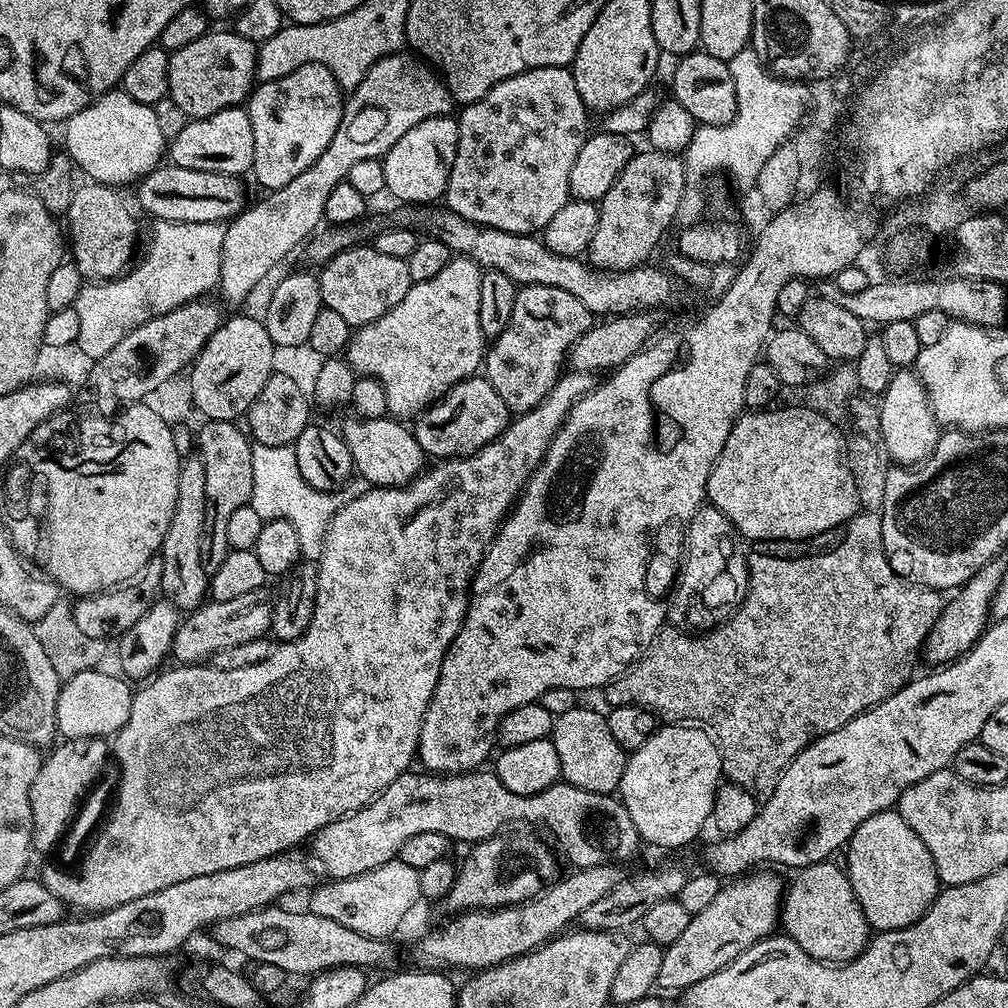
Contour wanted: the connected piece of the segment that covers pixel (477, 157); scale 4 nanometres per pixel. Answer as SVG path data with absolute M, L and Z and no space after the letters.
M567 67L535 68L534 70L526 70L522 74L514 74L495 84L486 95L478 98L478 102L465 104L459 111L458 150L454 154L454 166L450 170L448 185L443 194L446 206L462 218L475 224L485 224L488 228L497 228L503 232L513 232L523 236L543 233L550 218L554 218L554 214L558 214L558 210L562 210L562 206L566 206L569 202L570 170L574 166L574 158L578 158L578 150L582 150L585 140L590 135L590 127L588 128L590 109L582 102L582 94L578 94L578 86L574 86L571 71Z

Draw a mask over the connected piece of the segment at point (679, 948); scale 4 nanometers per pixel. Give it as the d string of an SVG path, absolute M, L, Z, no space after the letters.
M756 870L725 883L720 893L714 897L714 902L710 902L706 910L694 916L690 926L686 926L686 931L664 948L662 966L656 979L657 989L669 988L676 994L683 993L685 988L722 970L730 962L734 962L738 954L777 931L786 884L774 873L764 871L772 870Z

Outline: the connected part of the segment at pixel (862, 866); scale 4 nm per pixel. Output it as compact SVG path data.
M899 811L879 812L862 821L848 840L847 852L848 881L876 932L898 930L918 922L941 891L934 858L926 850L926 842L910 830Z

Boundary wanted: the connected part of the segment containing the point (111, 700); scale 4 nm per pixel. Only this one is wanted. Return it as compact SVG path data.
M104 671L74 674L74 678L61 683L56 707L56 731L64 740L91 736L112 738L122 730L122 726L126 726L134 695L133 685L123 675L111 676Z

